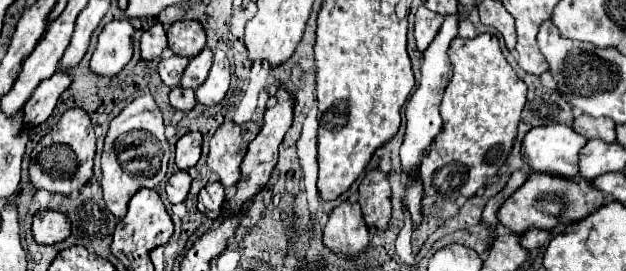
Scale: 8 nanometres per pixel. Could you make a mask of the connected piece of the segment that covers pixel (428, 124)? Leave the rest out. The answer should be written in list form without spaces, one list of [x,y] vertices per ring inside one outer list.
[[[446,16],[438,36],[434,38],[434,42],[430,44],[430,48],[426,48],[424,52],[424,64],[422,64],[422,80],[418,90],[414,92],[414,96],[410,98],[408,106],[406,106],[406,136],[400,148],[400,160],[402,160],[402,172],[406,178],[410,178],[412,174],[418,174],[418,168],[422,164],[422,158],[426,154],[426,150],[430,148],[432,140],[440,134],[442,130],[442,118],[438,112],[440,100],[442,100],[442,92],[452,76],[452,66],[448,60],[448,46],[452,42],[452,38],[458,36],[458,26],[456,26],[456,16]]]

